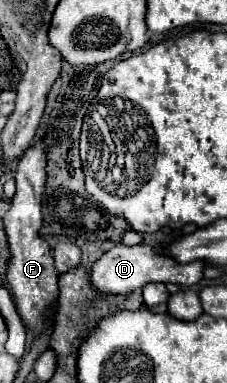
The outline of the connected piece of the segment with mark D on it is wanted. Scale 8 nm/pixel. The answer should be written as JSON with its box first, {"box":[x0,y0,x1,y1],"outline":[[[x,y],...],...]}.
{"box":[91,245,205,295],"outline":[[[115,245],[103,257],[91,267],[91,283],[101,293],[113,293],[113,295],[129,295],[135,289],[141,289],[147,283],[175,283],[181,287],[191,287],[203,279],[205,261],[193,261],[189,265],[177,263],[173,257],[155,251],[149,245]]]}

